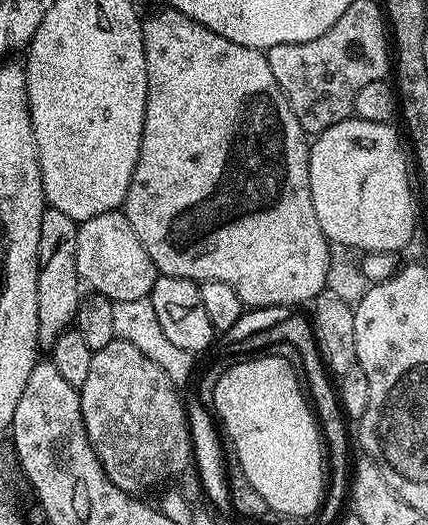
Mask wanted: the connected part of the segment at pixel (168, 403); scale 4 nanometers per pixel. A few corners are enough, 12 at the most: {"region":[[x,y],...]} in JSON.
{"region":[[114,339],[80,388],[87,438],[119,490],[190,467],[178,385]]}

